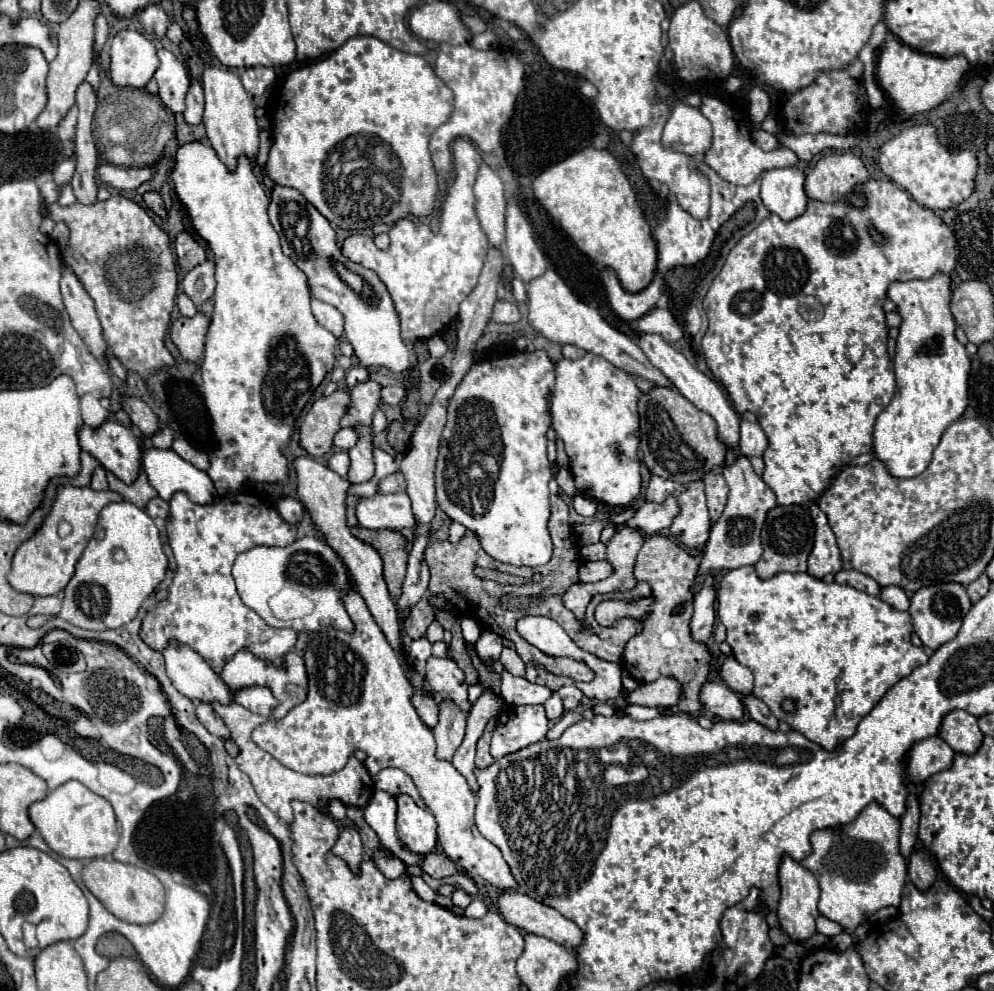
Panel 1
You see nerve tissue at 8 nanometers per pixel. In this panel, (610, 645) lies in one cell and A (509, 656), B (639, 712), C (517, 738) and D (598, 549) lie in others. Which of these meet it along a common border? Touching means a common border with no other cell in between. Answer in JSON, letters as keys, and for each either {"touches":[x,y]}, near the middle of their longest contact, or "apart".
{"A":{"touches":[519,656]},"B":"apart","C":"apart","D":{"touches":[579,554]}}

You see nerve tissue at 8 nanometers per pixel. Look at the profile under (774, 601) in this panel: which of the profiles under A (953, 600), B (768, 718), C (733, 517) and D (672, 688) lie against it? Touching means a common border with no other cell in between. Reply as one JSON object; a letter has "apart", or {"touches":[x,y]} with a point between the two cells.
{"A":{"touches":[911,620]},"B":{"touches":[766,705]},"C":{"touches":[739,566]},"D":"apart"}

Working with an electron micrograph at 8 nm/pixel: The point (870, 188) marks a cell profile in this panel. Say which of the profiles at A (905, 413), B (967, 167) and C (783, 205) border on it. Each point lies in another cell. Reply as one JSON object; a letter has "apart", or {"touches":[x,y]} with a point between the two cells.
{"A":{"touches":[886,405]},"B":{"touches":[908,193]},"C":{"touches":[793,218]}}

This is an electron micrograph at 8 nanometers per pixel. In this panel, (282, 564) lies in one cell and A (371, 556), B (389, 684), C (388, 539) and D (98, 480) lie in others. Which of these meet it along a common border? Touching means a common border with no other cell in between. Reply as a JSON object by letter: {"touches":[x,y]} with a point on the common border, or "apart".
{"A":{"touches":[341,559]},"B":{"touches":[348,616]},"C":"apart","D":"apart"}

